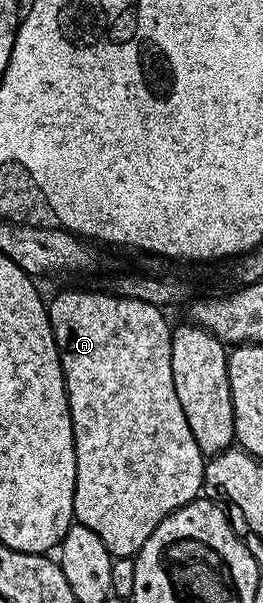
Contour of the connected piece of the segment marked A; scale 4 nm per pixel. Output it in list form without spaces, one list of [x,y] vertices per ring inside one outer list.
[[[62,292],[48,304],[50,325],[54,341],[58,347],[58,357],[62,363],[62,376],[66,380],[66,397],[72,418],[74,431],[74,449],[76,450],[76,490],[74,491],[74,518],[77,523],[88,526],[92,534],[100,537],[100,542],[109,550],[111,557],[137,556],[148,542],[152,530],[160,526],[164,518],[168,518],[175,510],[199,499],[203,491],[202,479],[206,476],[207,461],[202,455],[200,446],[196,446],[196,438],[192,438],[192,430],[188,426],[188,418],[184,418],[184,410],[180,406],[180,398],[176,398],[176,386],[172,378],[172,324],[166,321],[166,312],[154,304],[140,302],[136,298],[124,298],[110,292]]]

